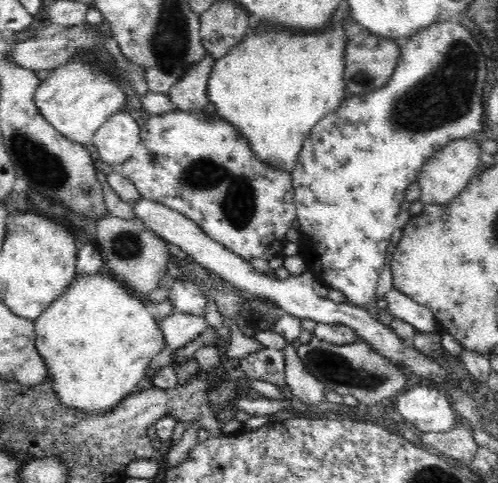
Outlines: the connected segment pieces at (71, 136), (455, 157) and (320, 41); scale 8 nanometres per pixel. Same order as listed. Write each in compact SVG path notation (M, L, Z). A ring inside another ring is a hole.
M72 59L65 65L53 69L50 74L40 81L36 89L34 101L42 116L64 138L78 144L90 144L98 128L110 116L120 111L126 105L124 86L120 86L118 76L113 70L97 64L84 64L80 60Z
M472 138L452 140L450 144L440 148L440 152L436 152L433 158L428 158L426 164L420 168L417 180L420 183L420 200L425 205L452 202L456 196L460 196L460 192L464 192L470 180L480 172L480 156L482 156L480 143Z
M340 23L340 25L334 25L330 28L318 28L318 30L278 30L278 31L260 31L258 33L252 33L251 35L245 36L244 40L240 41L236 46L230 49L230 52L226 56L215 60L211 75L208 79L207 84L207 96L209 102L216 107L217 115L223 120L227 120L232 126L240 133L245 136L248 141L252 152L259 158L264 164L279 168L282 172L291 173L300 150L304 144L304 140L308 138L311 130L326 116L328 113L336 112L337 108L340 108L340 104L343 104L342 99L344 98L345 80L344 69L344 51L347 43L346 25Z

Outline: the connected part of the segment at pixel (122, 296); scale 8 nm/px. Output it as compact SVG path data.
M103 270L92 276L77 276L68 290L44 310L35 321L35 347L44 359L48 378L52 379L60 404L83 411L88 416L100 416L139 390L137 386L146 379L152 358L165 344L164 333L151 309L144 296L126 288L109 271Z

